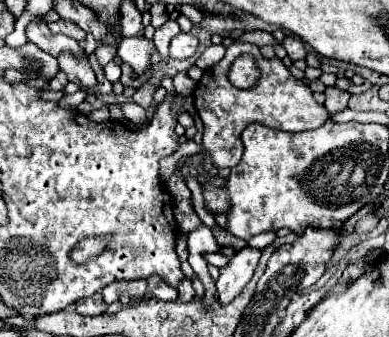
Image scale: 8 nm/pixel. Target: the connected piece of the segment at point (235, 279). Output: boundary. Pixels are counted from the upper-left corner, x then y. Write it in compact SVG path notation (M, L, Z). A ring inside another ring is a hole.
M245 246L229 258L227 266L219 268L221 276L215 282L217 292L219 292L219 302L227 304L243 290L243 286L251 280L251 274L255 272L259 256L261 256L259 250L255 250L251 246Z

